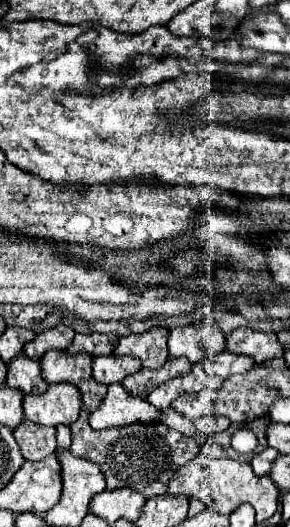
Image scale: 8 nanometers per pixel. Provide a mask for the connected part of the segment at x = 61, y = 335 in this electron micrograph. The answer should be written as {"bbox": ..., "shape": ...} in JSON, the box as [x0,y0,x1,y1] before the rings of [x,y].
{"bbox":[24,325,76,359],"shape":[[[66,325],[52,327],[52,329],[36,335],[34,341],[26,343],[24,345],[24,355],[30,357],[30,359],[40,359],[50,349],[66,349],[72,343],[74,335],[76,335],[76,331],[66,327]]]}

